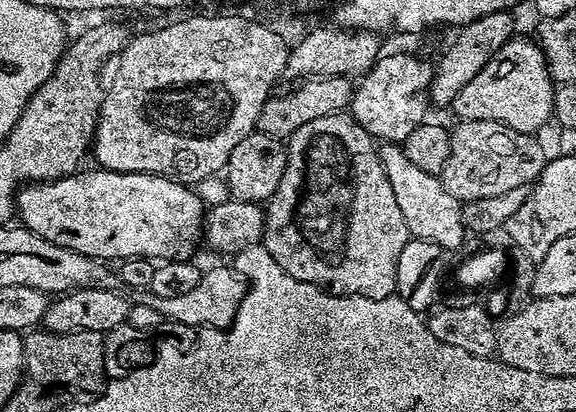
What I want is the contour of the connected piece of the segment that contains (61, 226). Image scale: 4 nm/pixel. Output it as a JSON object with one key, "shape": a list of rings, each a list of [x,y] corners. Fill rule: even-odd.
{"shape":[[[86,170],[49,183],[25,184],[16,196],[21,226],[64,249],[103,261],[190,259],[198,243],[200,247],[204,204],[193,186],[165,175]]]}

